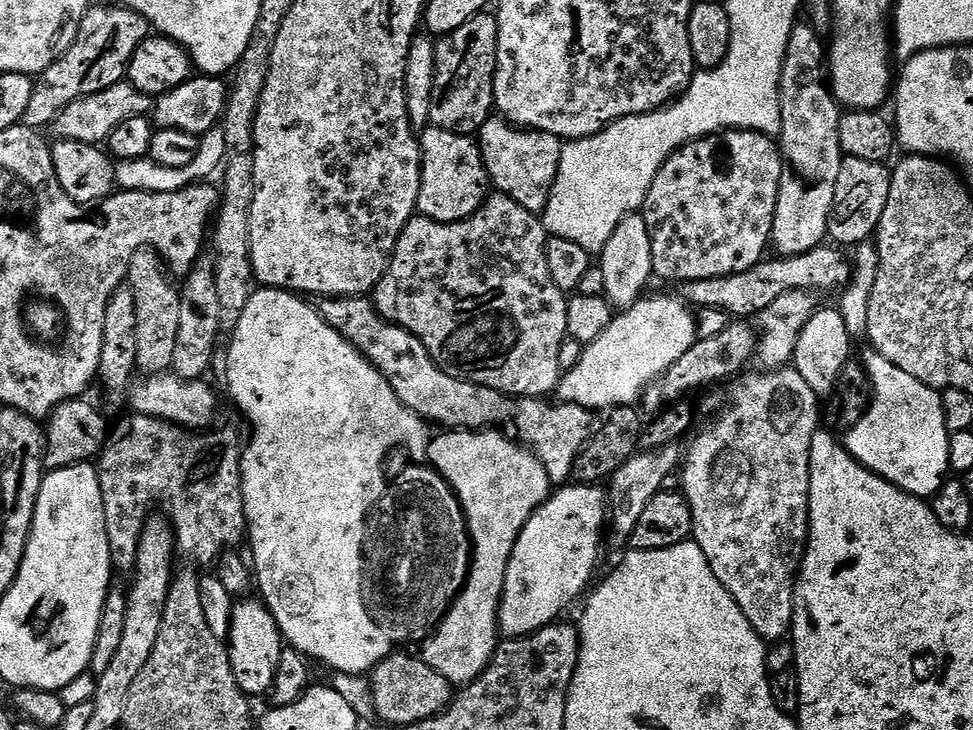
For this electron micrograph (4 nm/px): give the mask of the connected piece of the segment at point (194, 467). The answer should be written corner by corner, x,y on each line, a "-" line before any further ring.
139,414
131,417
133,420
128,424
128,432
124,432
120,437
109,439
104,445
103,452
98,457
98,467
96,473
100,479
102,486
102,506
106,510
106,534
110,538
110,554
112,555
112,567
124,572
131,573
136,567
136,555
138,554
138,542
140,535
144,529
144,524
148,517
153,515
155,504
164,504
163,511
169,520
172,521
172,529
176,532
176,550
182,557
185,556
186,561
193,565
200,564
215,565
220,557
229,550
239,549
240,543
245,543
246,533
248,530
248,520
244,516
244,490
240,487
240,457
242,455
242,436
235,432
232,428
220,428
217,432
208,432
205,436
191,436
191,431
185,430
183,427
177,426
167,420
158,420
155,416
142,416

